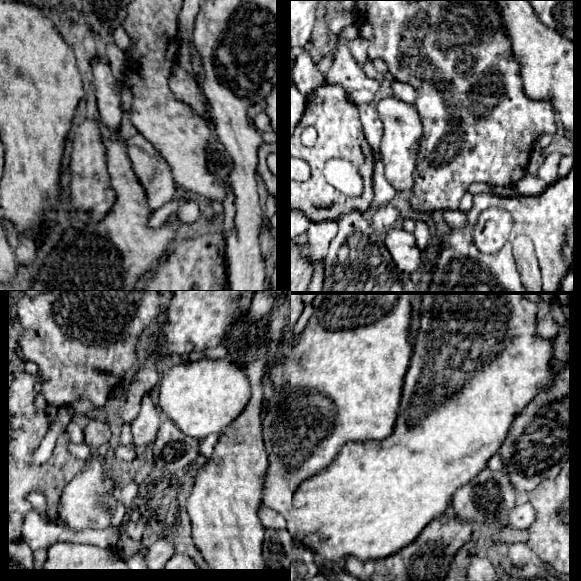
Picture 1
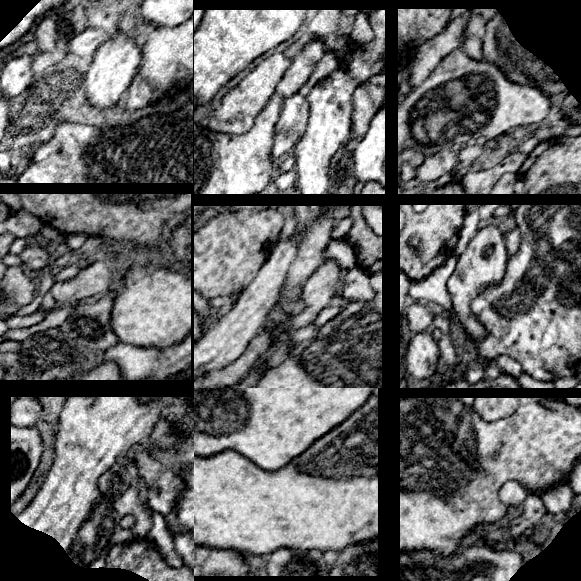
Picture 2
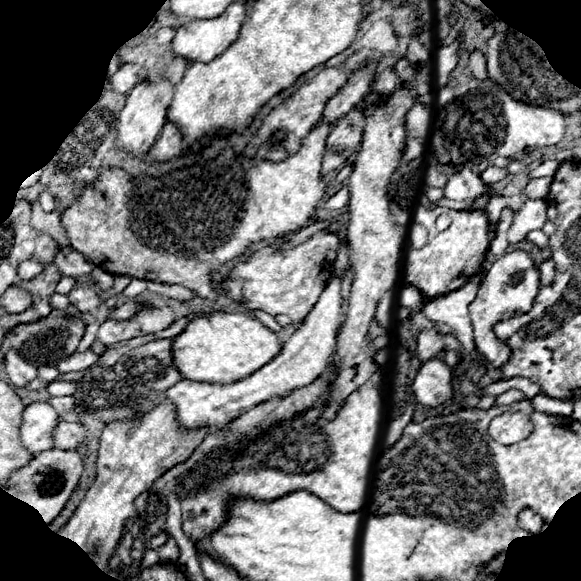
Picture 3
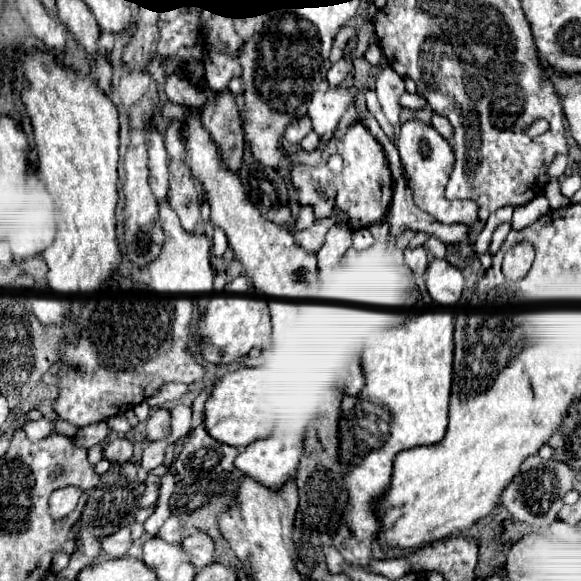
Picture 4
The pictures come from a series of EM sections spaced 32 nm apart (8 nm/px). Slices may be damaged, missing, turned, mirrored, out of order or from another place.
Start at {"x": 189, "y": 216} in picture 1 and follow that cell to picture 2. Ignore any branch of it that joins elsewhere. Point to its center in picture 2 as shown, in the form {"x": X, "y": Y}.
{"x": 287, "y": 180}

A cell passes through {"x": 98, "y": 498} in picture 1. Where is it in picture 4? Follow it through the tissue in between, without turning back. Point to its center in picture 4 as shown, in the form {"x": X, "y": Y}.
{"x": 118, "y": 544}

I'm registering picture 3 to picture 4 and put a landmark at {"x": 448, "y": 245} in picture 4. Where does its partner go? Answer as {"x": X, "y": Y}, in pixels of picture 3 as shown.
{"x": 463, "y": 363}

